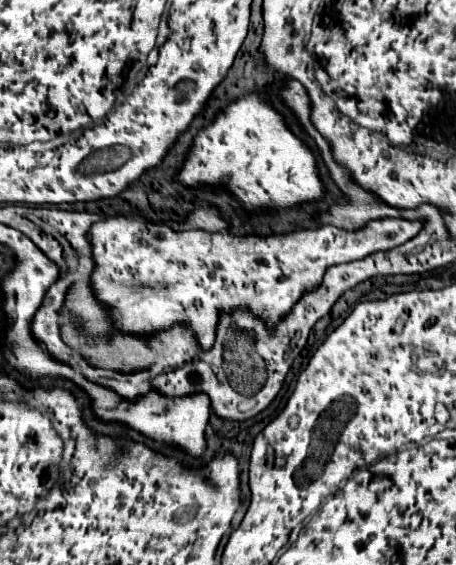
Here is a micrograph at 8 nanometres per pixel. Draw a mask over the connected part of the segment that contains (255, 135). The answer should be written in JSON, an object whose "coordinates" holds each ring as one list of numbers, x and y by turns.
{"coordinates":[[247,94,231,102,223,114,199,132,179,180,187,186,225,184,247,210,257,206,289,208,323,196,315,156,291,134,291,130,287,130,283,118,269,106,267,96,257,94]]}

